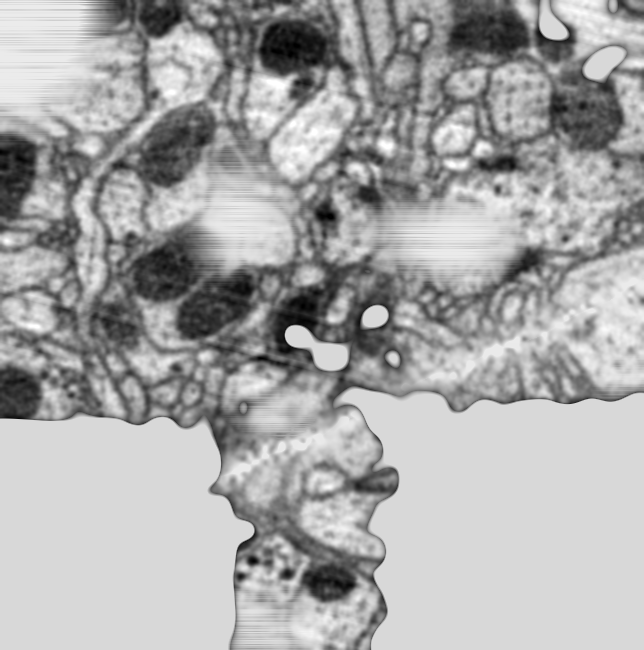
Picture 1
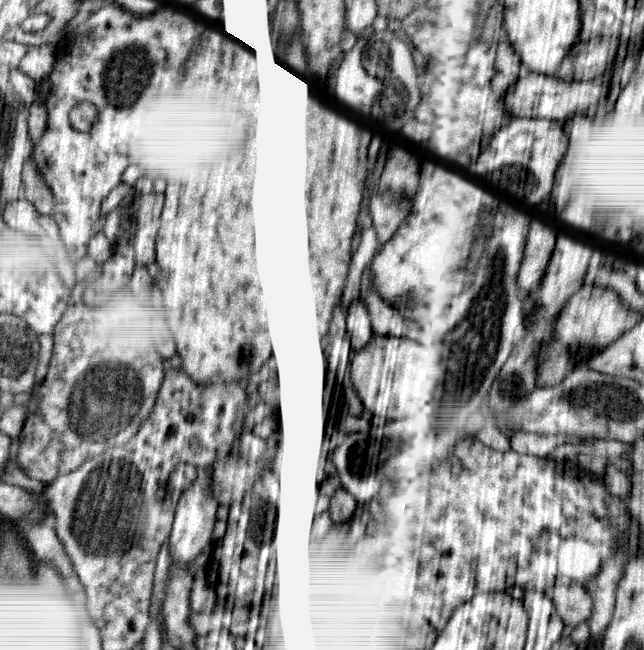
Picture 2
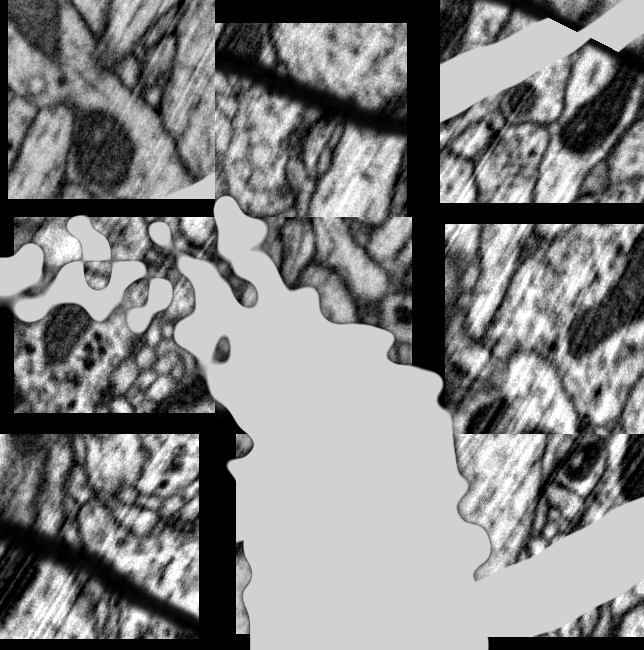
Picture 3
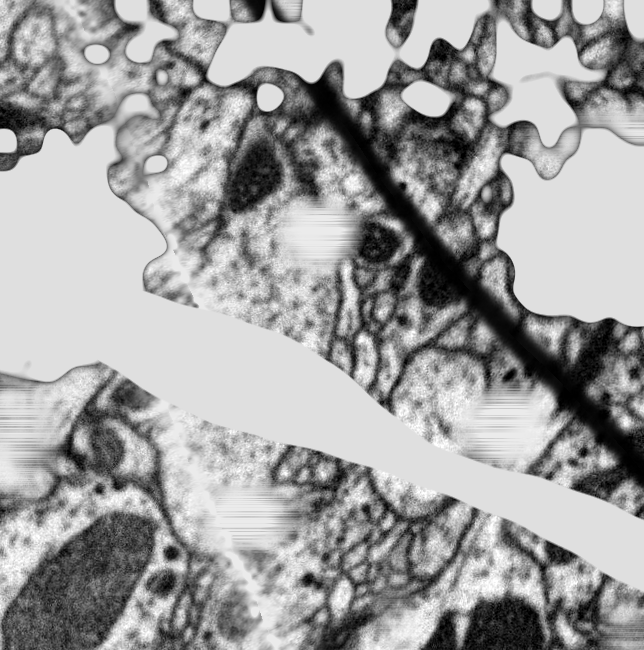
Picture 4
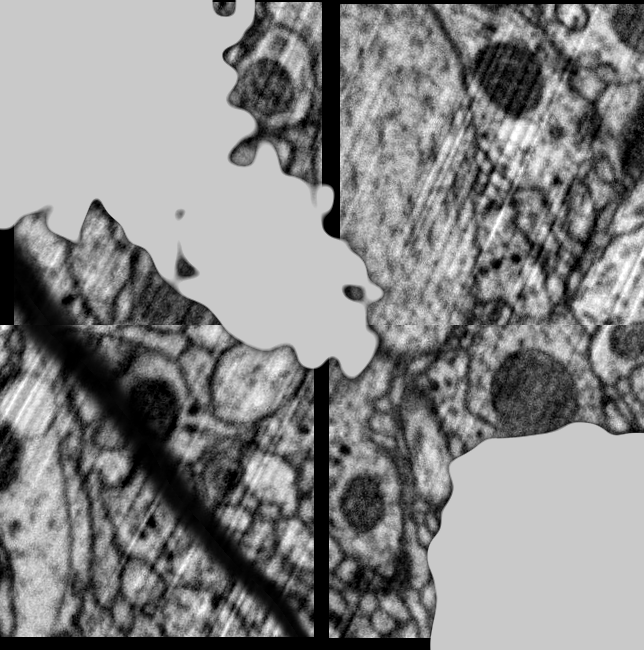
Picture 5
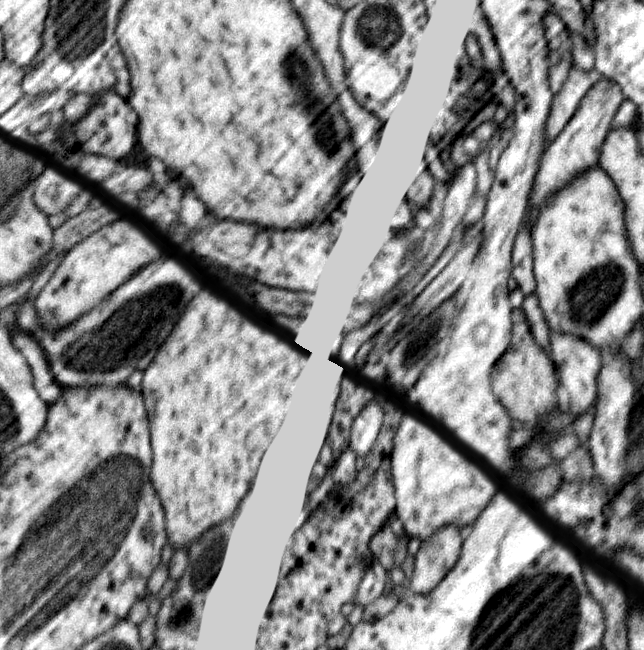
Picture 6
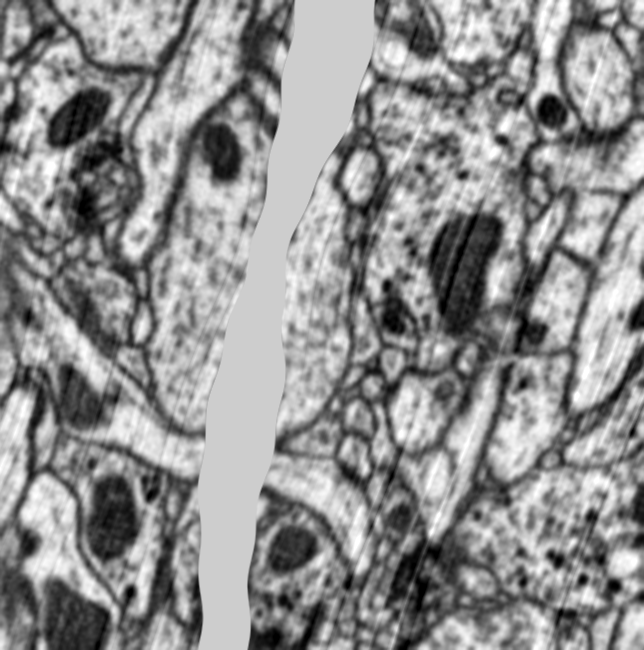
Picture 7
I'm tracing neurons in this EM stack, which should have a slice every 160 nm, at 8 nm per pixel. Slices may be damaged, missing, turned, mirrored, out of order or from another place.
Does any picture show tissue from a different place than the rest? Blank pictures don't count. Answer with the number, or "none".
1

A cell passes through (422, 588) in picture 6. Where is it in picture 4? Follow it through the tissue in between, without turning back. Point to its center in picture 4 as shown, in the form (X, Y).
(429, 550)

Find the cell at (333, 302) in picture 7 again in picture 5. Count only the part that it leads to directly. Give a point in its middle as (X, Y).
(397, 171)

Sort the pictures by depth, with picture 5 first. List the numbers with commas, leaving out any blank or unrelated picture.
5, 2, 7, 3, 4, 6

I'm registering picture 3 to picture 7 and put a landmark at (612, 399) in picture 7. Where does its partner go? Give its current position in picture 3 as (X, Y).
(603, 149)

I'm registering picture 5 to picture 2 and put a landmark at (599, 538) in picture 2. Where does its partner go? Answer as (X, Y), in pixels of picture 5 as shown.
(92, 530)

